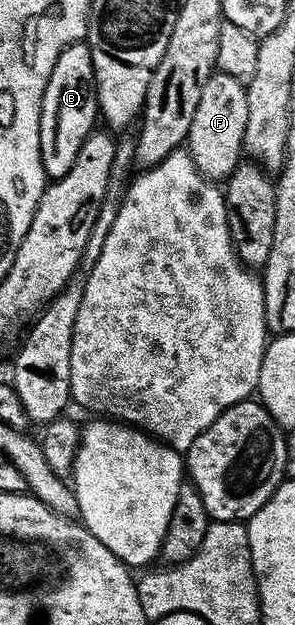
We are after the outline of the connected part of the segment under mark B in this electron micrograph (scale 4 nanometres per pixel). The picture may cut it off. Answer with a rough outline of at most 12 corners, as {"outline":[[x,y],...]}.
{"outline":[[92,52],[56,60],[40,112],[47,179],[64,176],[99,121]]}

